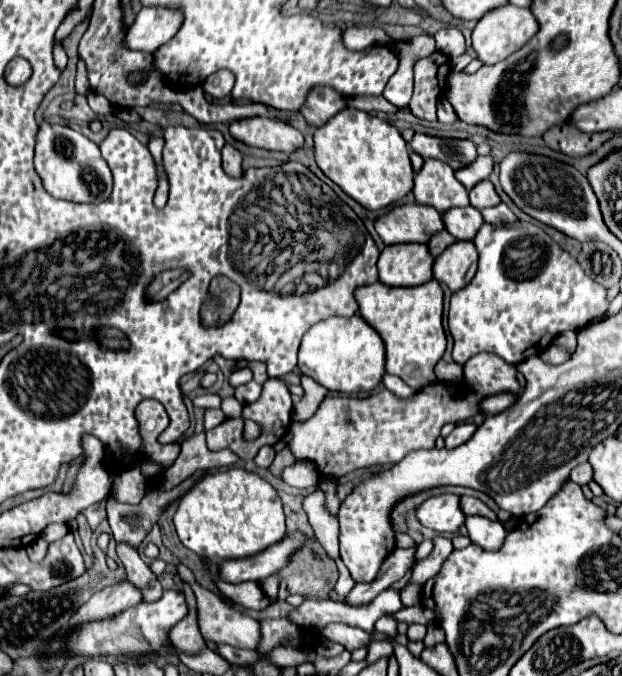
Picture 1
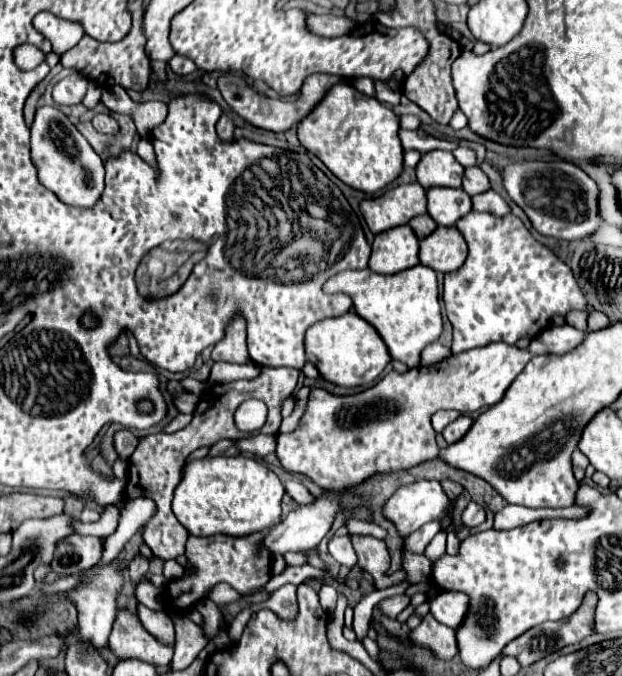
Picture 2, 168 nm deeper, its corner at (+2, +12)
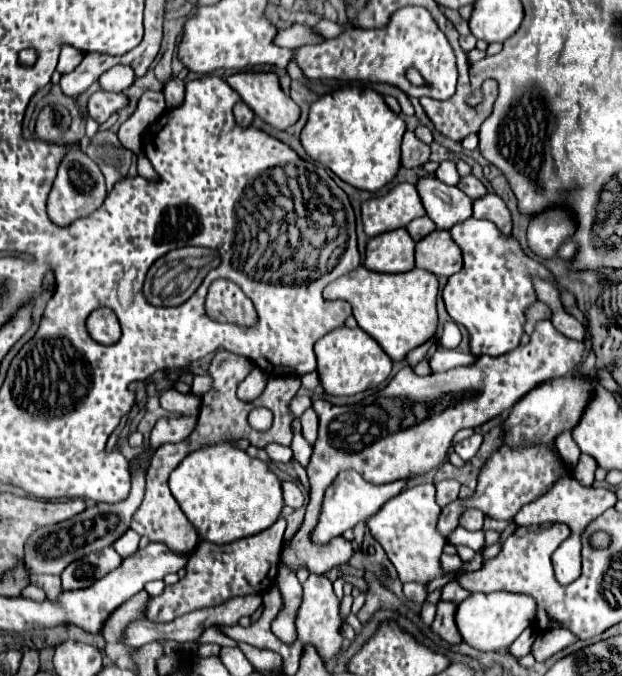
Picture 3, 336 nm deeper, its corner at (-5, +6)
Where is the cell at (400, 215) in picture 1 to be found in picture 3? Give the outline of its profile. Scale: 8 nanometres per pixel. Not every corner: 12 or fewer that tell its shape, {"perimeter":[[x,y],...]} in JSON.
{"perimeter":[[412,184],[362,204],[368,238],[408,226],[424,214]]}

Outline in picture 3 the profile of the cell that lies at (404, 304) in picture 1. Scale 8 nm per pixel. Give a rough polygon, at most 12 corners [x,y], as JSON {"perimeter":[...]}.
{"perimeter":[[360,266],[324,288],[392,360],[436,336],[438,278]]}

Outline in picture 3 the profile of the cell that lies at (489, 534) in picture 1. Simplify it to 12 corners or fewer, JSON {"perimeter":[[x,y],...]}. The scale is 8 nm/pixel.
{"perimeter":[[466,510],[460,526],[466,530],[482,530],[484,514],[480,510]]}

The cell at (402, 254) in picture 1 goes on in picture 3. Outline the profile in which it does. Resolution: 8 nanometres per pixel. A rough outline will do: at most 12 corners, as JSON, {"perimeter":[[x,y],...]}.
{"perimeter":[[406,228],[370,238],[364,266],[374,272],[414,268],[416,242]]}

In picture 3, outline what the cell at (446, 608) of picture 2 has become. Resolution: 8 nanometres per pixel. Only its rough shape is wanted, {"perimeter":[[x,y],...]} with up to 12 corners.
{"perimeter":[[470,594],[456,606],[464,642],[508,650],[532,624],[528,596]]}

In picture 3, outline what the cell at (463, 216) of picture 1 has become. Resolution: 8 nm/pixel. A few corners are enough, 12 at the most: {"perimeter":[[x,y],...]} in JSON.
{"perimeter":[[438,178],[416,184],[426,214],[450,230],[472,216],[472,200]]}

